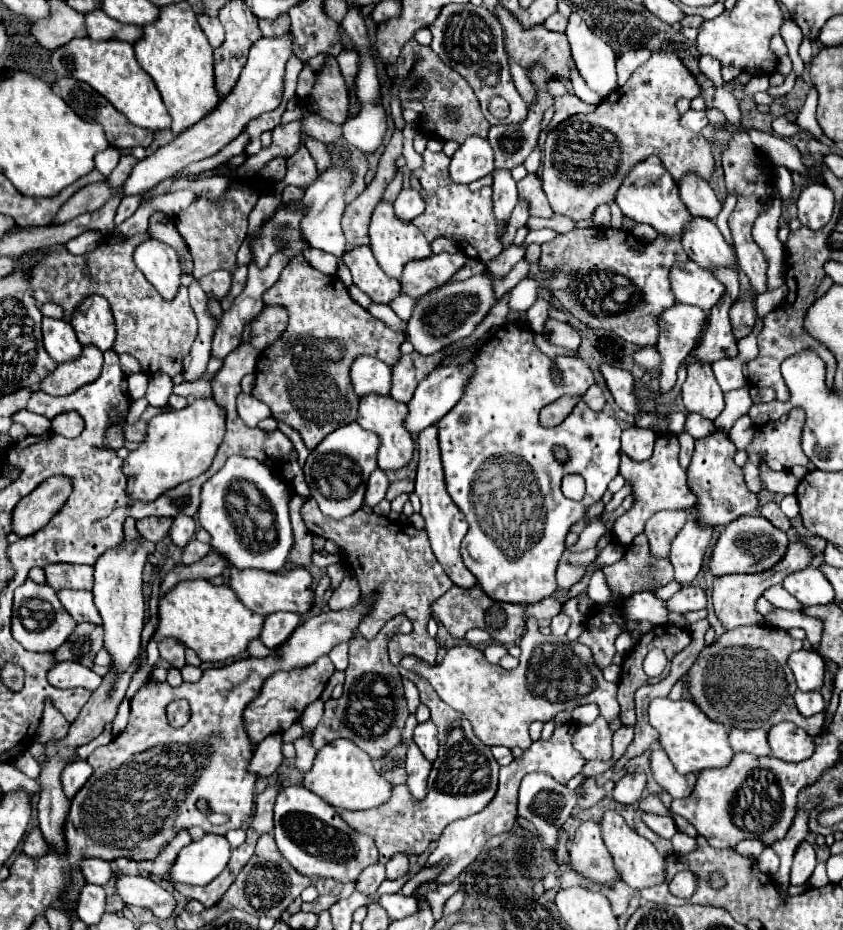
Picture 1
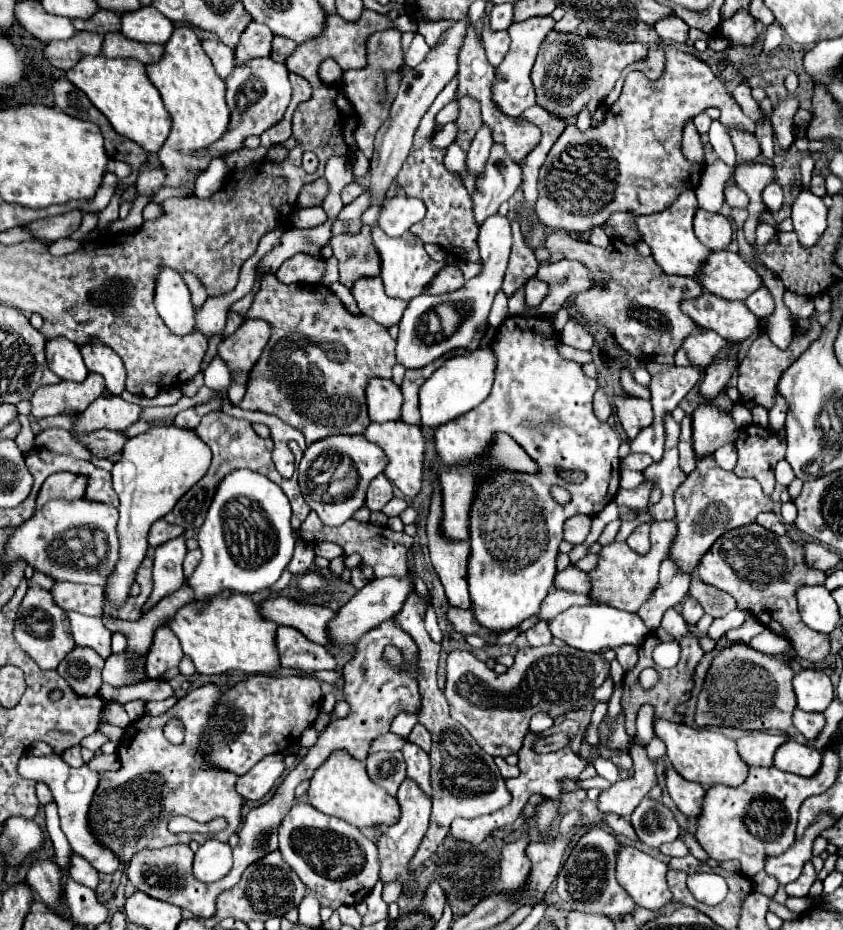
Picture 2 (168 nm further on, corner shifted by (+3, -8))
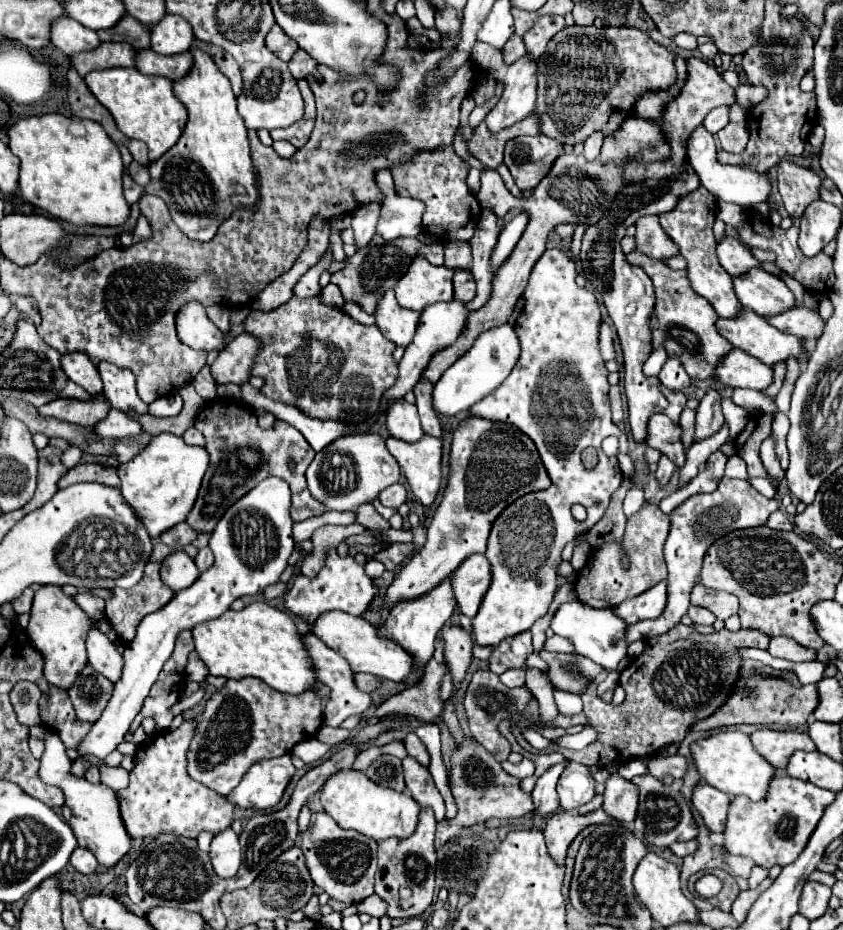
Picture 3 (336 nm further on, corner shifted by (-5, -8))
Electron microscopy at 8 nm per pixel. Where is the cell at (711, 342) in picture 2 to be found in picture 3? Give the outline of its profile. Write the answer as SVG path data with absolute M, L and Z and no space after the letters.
M733 348L731 354L719 362L715 376L731 388L765 390L773 382L773 368L765 366L747 352Z

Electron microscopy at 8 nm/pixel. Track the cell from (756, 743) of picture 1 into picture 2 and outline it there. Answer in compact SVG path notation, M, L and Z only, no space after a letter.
M751 732L737 740L737 752L749 766L771 766L773 752L787 740L787 736L775 736L767 732Z

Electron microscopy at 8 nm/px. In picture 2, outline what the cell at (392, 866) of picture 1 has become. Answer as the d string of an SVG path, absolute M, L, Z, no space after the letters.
M389 882L389 884L383 886L383 900L385 900L387 904L395 902L395 900L399 898L399 894L401 894L401 886L399 886L397 882Z

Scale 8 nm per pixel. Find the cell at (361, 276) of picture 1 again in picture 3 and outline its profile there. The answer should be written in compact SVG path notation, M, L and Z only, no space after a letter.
M389 290L375 312L377 318L377 328L383 332L387 340L391 340L395 346L407 348L413 342L417 324L419 324L419 312L401 308L395 300L395 292Z

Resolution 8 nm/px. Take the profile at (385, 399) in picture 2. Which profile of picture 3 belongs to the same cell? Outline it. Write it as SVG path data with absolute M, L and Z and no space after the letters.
M397 400L389 406L385 416L387 416L387 428L391 436L403 442L419 442L419 438L423 436L417 406L407 404L405 400Z

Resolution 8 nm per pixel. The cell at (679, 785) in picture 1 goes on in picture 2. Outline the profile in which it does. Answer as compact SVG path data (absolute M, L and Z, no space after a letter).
M667 768L665 770L665 786L667 786L667 792L669 792L671 800L677 804L677 808L687 818L695 818L695 814L701 812L703 794L705 794L703 786L699 786L695 782L685 782L675 772L675 768Z

